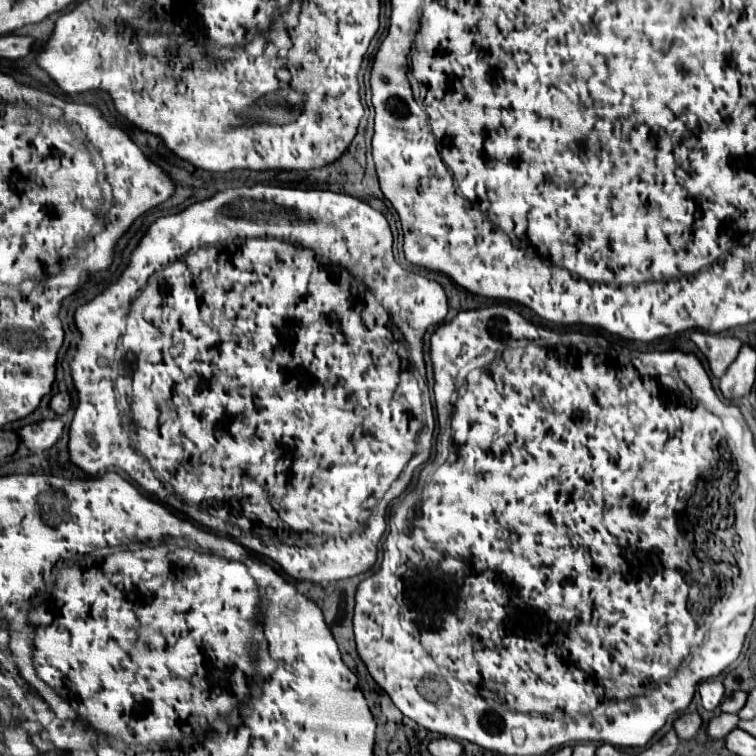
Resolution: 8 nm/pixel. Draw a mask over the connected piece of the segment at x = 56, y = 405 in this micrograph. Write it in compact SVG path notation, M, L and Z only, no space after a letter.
M60 390L60 392L50 400L50 408L52 408L56 414L68 412L70 406L72 406L72 398L70 398L70 392L68 392L68 390Z

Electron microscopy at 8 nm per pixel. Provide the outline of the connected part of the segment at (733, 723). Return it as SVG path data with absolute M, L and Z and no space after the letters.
M720 714L720 716L714 716L708 724L708 734L712 738L724 738L730 730L734 730L738 726L740 718L736 714Z

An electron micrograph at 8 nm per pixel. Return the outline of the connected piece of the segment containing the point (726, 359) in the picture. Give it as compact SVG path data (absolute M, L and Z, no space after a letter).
M700 330L692 332L690 340L700 348L700 352L708 358L710 370L716 378L720 378L726 368L736 360L742 342L736 336L720 336L720 334L704 334Z

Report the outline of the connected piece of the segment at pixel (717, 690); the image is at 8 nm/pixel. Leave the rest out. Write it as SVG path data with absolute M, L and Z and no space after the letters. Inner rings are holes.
M706 680L706 682L700 684L698 692L700 692L700 696L702 696L702 706L704 706L708 712L712 712L712 710L716 710L716 708L720 706L720 702L722 702L724 686L722 686L720 680Z

